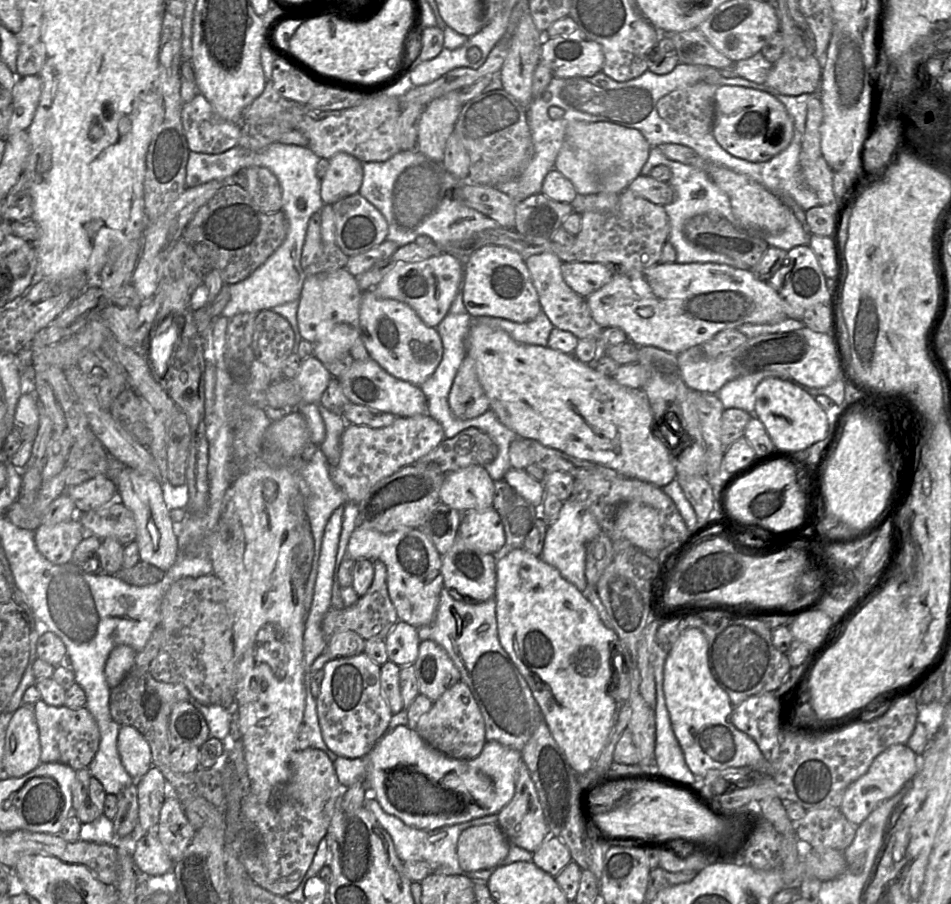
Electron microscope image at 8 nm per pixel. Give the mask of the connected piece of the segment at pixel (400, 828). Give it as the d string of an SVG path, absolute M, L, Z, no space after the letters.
M368 796L365 799L364 807L373 813L377 821L381 826L387 831L390 835L396 853L398 857L403 861L425 861L433 866L437 870L437 873L442 875L463 875L475 882L487 882L483 881L484 870L467 872L464 871L458 862L458 857L456 853L457 841L465 829L473 826L480 826L485 824L497 824L498 825L498 816L497 814L492 814L484 816L481 818L476 818L468 822L445 826L438 828L436 830L419 830L413 827L406 825L398 817L387 813L374 796Z

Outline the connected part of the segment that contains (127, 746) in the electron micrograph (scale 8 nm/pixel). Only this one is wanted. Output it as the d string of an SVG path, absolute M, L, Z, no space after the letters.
M121 726L117 747L126 771L135 781L141 779L152 766L148 741L133 726Z

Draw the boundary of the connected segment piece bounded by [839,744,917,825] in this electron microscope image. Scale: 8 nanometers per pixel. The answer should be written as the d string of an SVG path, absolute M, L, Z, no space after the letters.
M906 744L889 746L875 757L864 775L847 787L839 809L850 823L860 825L880 803L896 795L916 773L916 754Z

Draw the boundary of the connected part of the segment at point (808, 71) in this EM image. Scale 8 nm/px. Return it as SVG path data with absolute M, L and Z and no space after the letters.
M788 51L772 64L765 85L787 96L804 93L817 94L820 87L822 67L815 55L800 58Z

